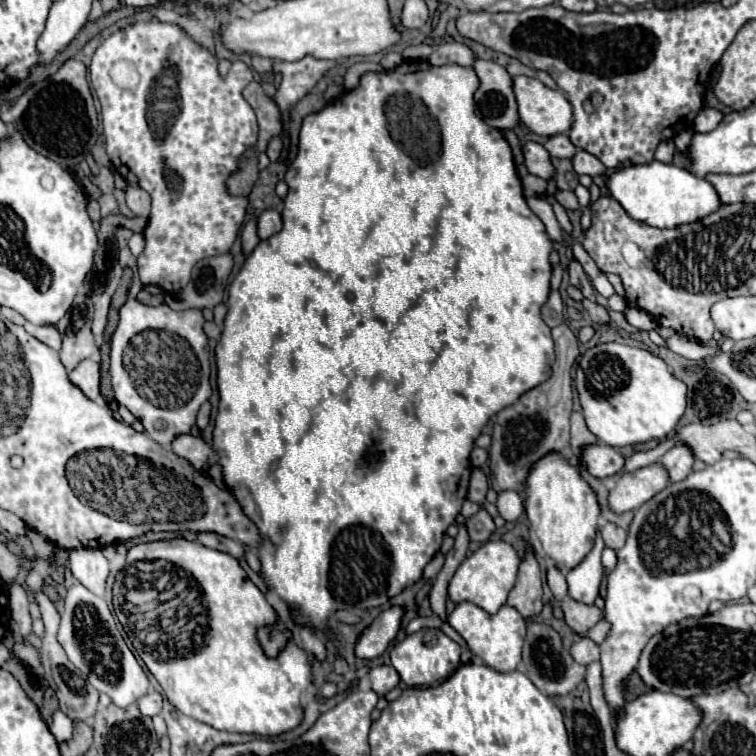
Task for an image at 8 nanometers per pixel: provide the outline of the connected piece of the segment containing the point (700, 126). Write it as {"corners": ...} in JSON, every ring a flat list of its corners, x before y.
{"corners":[[702,108,694,120,694,128,696,132,710,132,720,124,720,120,722,120,722,114,716,108]]}

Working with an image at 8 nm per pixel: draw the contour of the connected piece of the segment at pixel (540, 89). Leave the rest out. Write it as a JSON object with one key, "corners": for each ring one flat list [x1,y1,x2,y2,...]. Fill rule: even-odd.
{"corners":[[512,78,514,96,518,102,520,122,534,134,568,134,570,132,570,102,560,90,546,88,538,78]]}

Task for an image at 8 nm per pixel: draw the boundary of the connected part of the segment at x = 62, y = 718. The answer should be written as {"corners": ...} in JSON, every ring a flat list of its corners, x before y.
{"corners":[[60,710,54,714,54,722,50,726,50,732,56,736,58,742,66,742,72,738,72,720,66,718,66,714,62,714]]}

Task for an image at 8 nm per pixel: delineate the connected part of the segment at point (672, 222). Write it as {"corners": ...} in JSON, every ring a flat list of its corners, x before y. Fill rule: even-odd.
{"corners":[[652,160,650,164,630,164,614,170,606,178,606,188,612,198,620,202,630,218,656,228,674,228,686,222,696,222,722,206,710,182,706,182,704,178,696,178,686,168,664,164,658,160]]}

